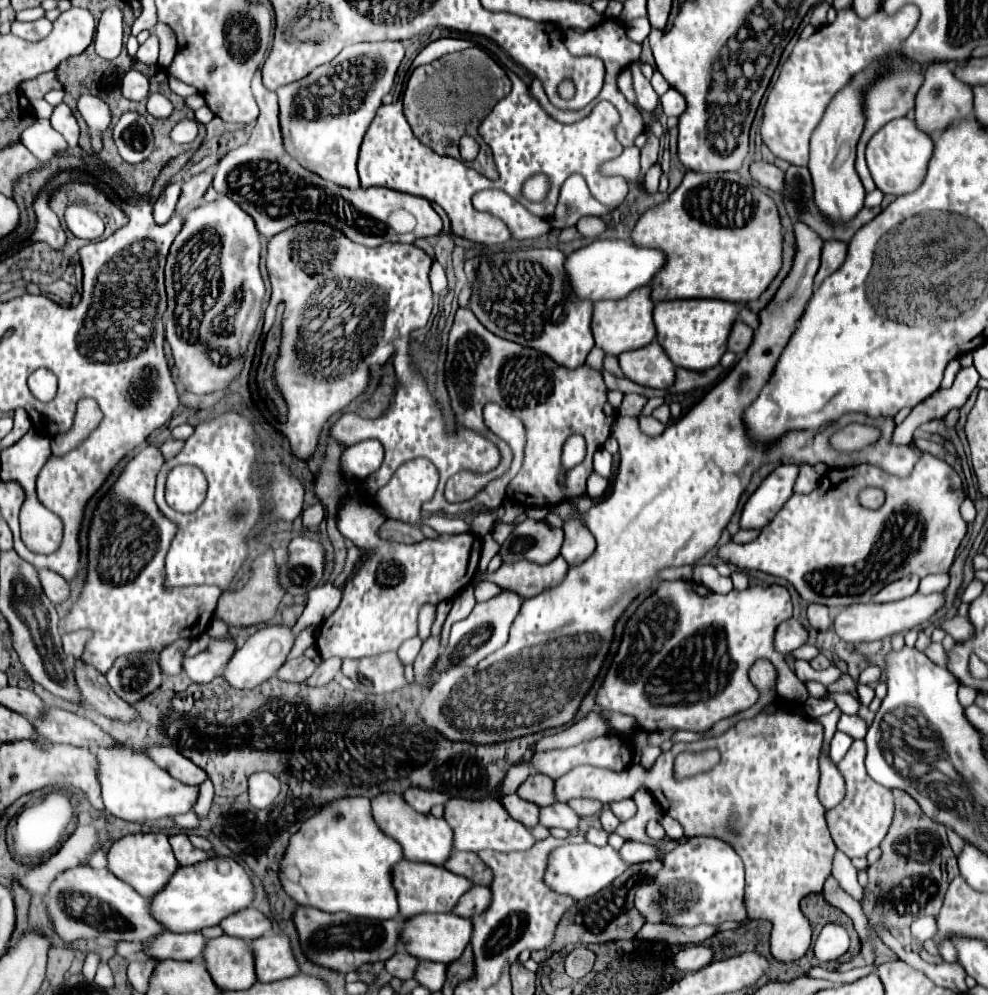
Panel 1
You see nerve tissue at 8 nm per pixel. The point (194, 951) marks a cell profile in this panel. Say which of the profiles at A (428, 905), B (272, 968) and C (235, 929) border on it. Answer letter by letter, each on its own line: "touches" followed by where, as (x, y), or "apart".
A: apart
B: apart
C: apart

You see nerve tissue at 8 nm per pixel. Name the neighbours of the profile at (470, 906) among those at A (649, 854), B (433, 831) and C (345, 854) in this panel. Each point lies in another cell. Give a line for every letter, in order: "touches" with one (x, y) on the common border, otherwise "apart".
A: apart
B: apart
C: apart

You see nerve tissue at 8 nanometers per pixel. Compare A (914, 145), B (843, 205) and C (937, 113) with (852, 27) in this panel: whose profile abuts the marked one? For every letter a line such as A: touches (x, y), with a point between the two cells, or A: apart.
A: touches (868, 142)
B: touches (862, 130)
C: touches (918, 89)

